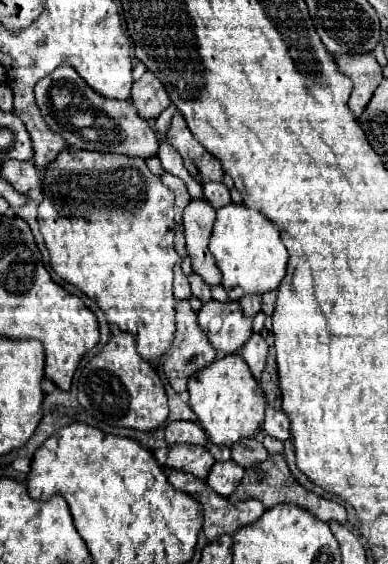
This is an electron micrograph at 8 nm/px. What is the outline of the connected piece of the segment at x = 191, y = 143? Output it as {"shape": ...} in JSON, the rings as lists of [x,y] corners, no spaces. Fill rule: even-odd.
{"shape":[[[177,112],[173,116],[173,122],[169,126],[167,132],[167,142],[181,154],[185,168],[189,170],[189,174],[203,186],[207,182],[221,182],[223,180],[223,168],[217,162],[217,158],[213,158],[189,132],[185,118],[181,118],[181,114]]]}

